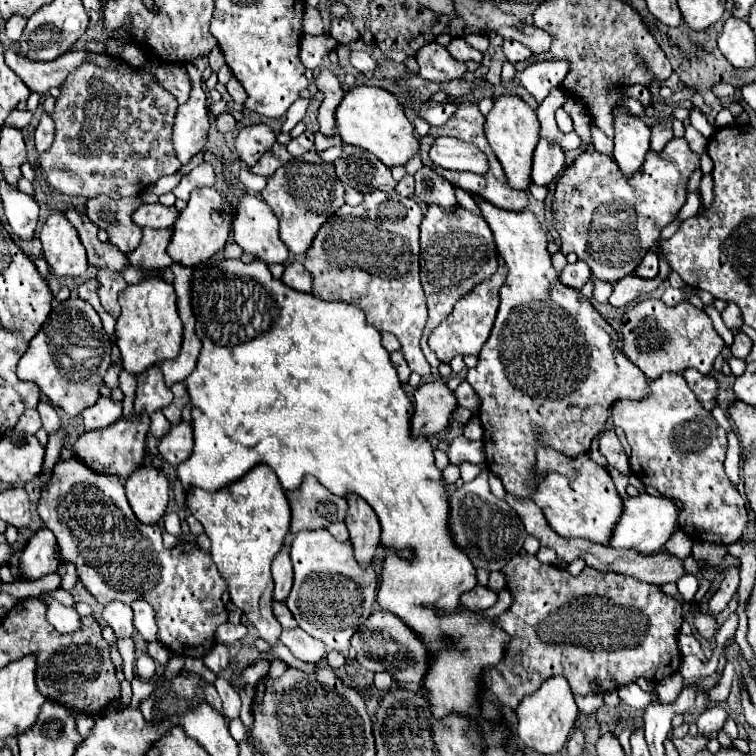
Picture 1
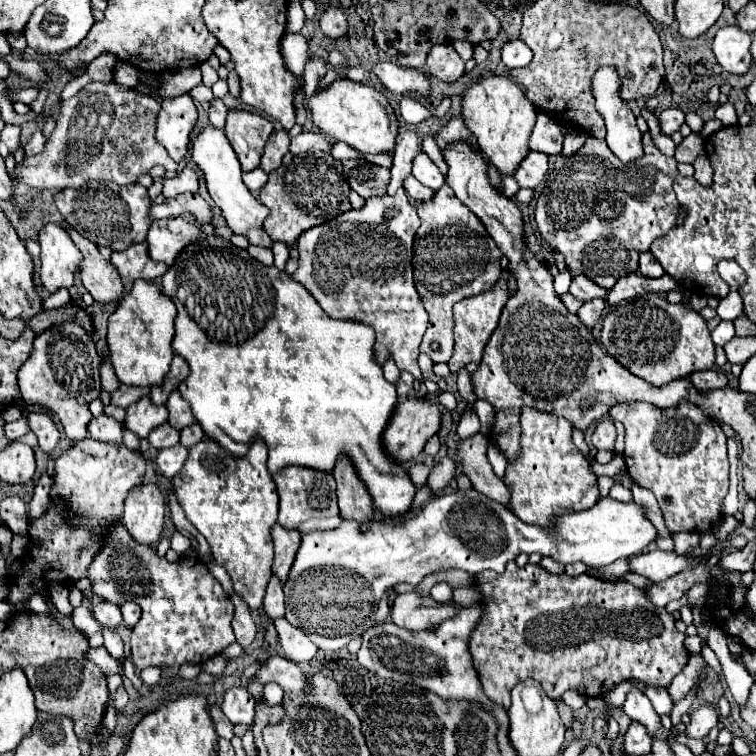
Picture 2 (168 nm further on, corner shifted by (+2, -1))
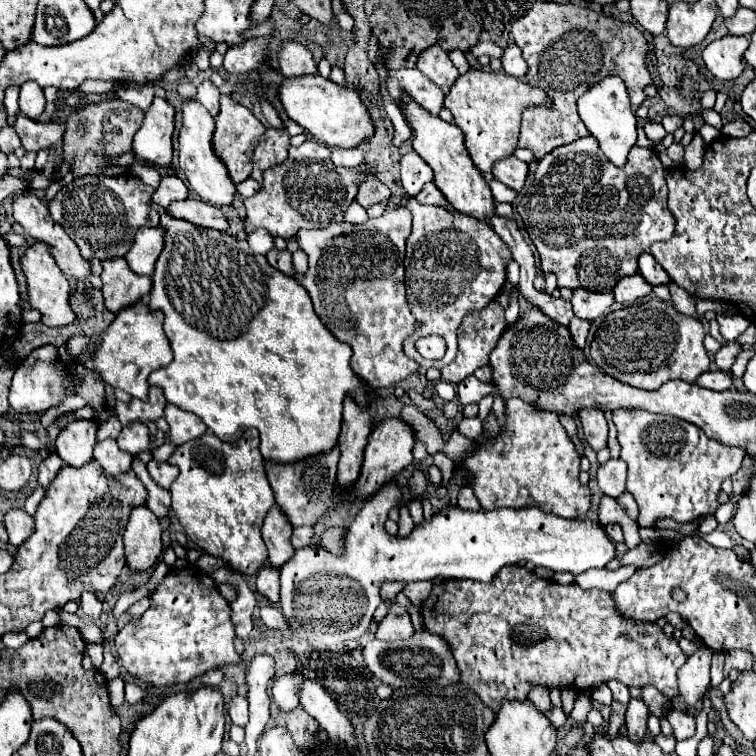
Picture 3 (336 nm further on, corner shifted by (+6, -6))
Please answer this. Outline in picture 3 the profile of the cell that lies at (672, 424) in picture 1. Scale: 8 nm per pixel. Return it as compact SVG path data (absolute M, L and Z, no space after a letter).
M620 408L616 412L612 412L612 422L616 424L618 428L618 444L622 446L622 452L620 452L620 458L628 464L628 492L634 496L638 508L640 508L640 516L638 516L638 524L642 528L654 528L654 522L660 520L660 518L672 518L676 522L692 522L696 520L698 516L702 514L714 514L716 508L718 508L718 492L720 492L720 486L726 478L730 478L734 472L738 472L740 464L742 464L742 458L746 456L746 452L742 448L730 448L730 446L724 446L724 444L718 444L716 440L710 440L698 426L694 424L688 424L684 420L678 420L674 416L664 416L664 414L650 414L646 410L626 410L626 408Z

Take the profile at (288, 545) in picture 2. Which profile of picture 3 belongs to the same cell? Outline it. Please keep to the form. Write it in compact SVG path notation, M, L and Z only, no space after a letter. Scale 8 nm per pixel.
M274 504L268 510L262 524L262 540L268 548L268 562L272 566L280 568L294 554L290 536L292 536L292 524L288 522L286 514L278 508L278 504Z

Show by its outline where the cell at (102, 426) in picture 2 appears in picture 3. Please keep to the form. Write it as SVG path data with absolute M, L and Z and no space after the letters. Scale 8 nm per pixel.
M104 440L98 442L94 448L94 460L104 468L108 476L120 476L130 470L132 466L132 456L128 452L122 452L116 444L116 440Z

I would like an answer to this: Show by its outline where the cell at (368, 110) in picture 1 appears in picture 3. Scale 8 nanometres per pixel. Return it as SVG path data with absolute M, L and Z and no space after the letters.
M320 74L284 78L278 88L278 96L288 118L300 124L328 148L356 148L366 142L370 138L370 132L374 130L366 106L362 104L362 100L358 100L358 94L340 84L334 84L328 78L322 78Z

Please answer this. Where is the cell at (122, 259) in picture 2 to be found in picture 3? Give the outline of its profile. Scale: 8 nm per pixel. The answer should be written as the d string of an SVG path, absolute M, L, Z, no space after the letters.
M124 258L102 262L102 296L104 306L110 312L120 312L136 304L142 296L150 292L150 276L138 276L126 268Z

